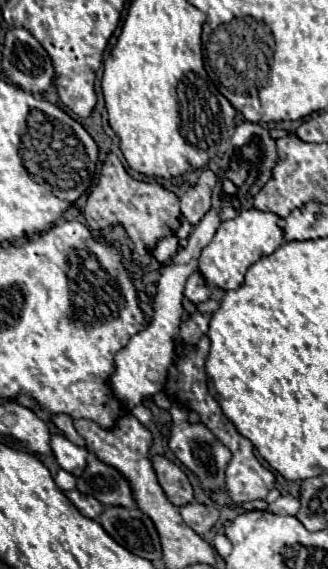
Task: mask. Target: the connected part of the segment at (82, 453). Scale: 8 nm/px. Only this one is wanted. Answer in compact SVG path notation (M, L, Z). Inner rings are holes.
M54 434L52 436L52 442L50 442L52 450L54 450L54 456L58 460L58 464L70 472L72 476L80 476L86 468L86 456L88 456L88 450L82 450L80 446L72 444L68 438L60 436L60 434Z

